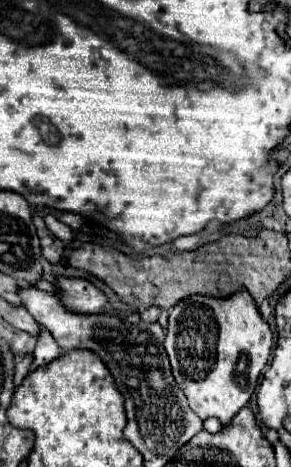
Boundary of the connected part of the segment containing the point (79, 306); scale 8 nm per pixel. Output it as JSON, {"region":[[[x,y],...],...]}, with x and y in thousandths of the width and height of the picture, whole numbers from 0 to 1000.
{"region":[[[199,597],[206,627],[192,627],[241,666],[282,666],[282,670],[323,670],[344,666],[371,645],[357,627],[344,627],[323,610],[309,610],[289,597]]]}

